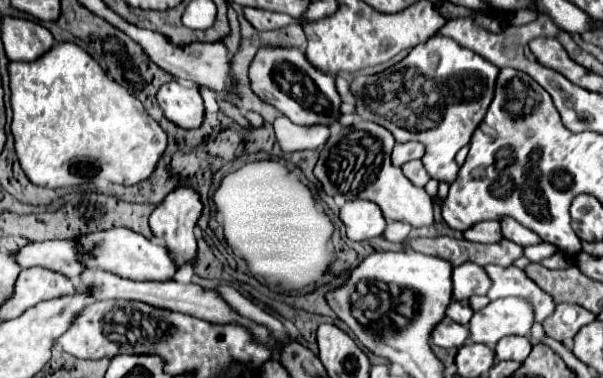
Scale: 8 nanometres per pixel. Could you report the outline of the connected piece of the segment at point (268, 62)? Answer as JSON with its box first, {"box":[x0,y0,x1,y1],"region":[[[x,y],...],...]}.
{"box":[249,49,341,125],"region":[[[261,49],[253,59],[249,77],[253,91],[273,107],[277,107],[285,117],[297,125],[335,125],[341,117],[341,97],[335,89],[335,77],[309,67],[303,51],[297,49]]]}

